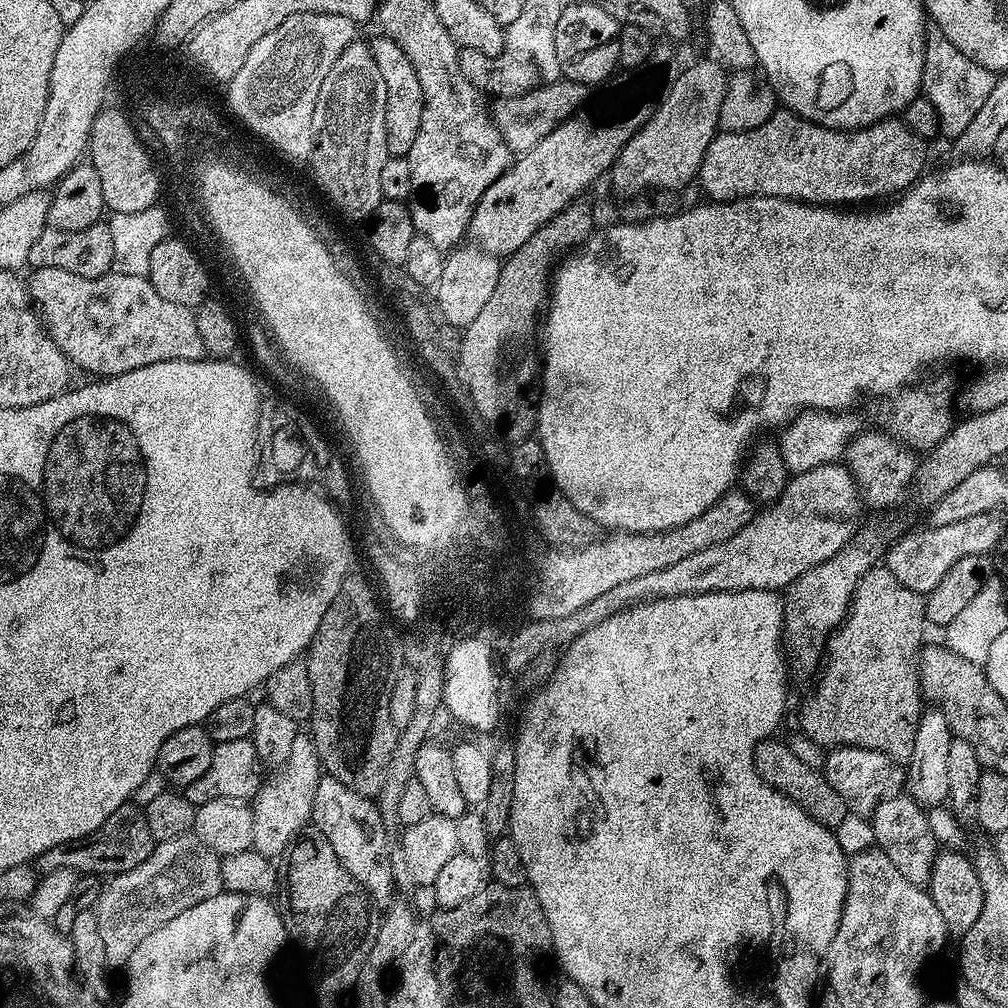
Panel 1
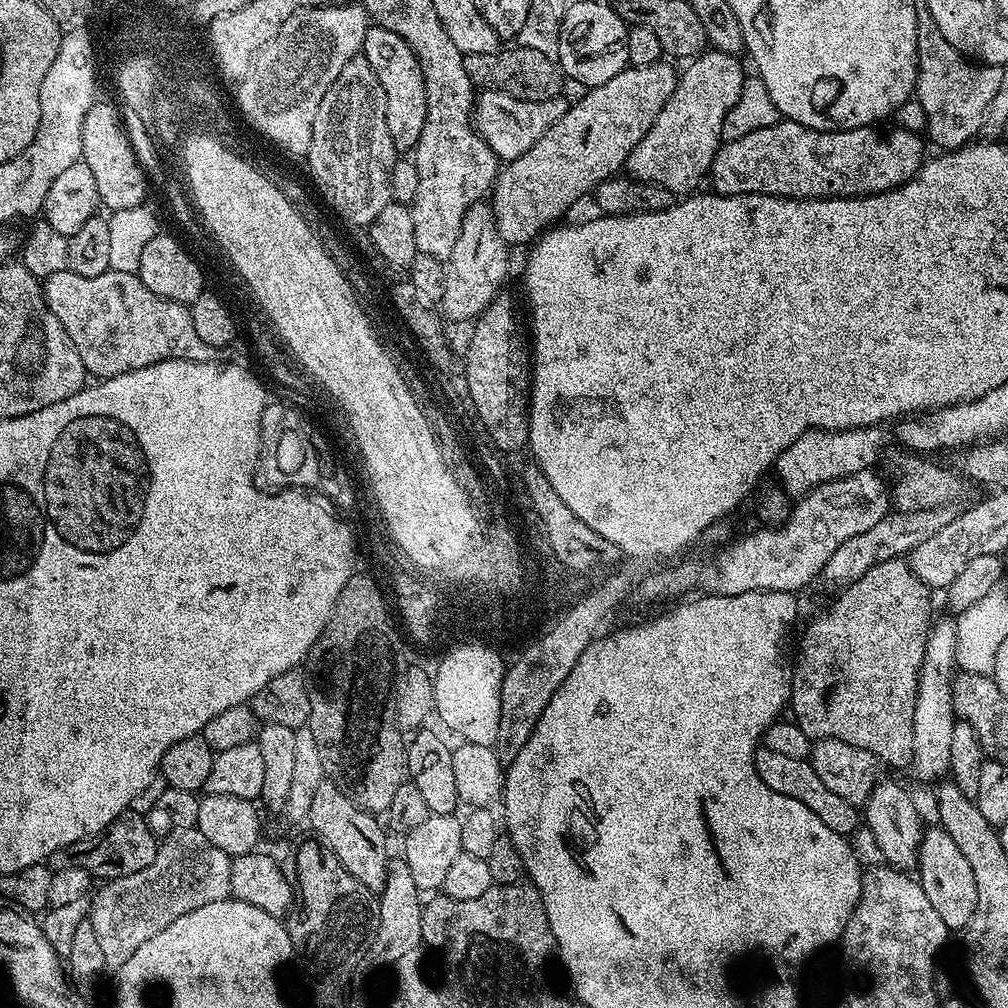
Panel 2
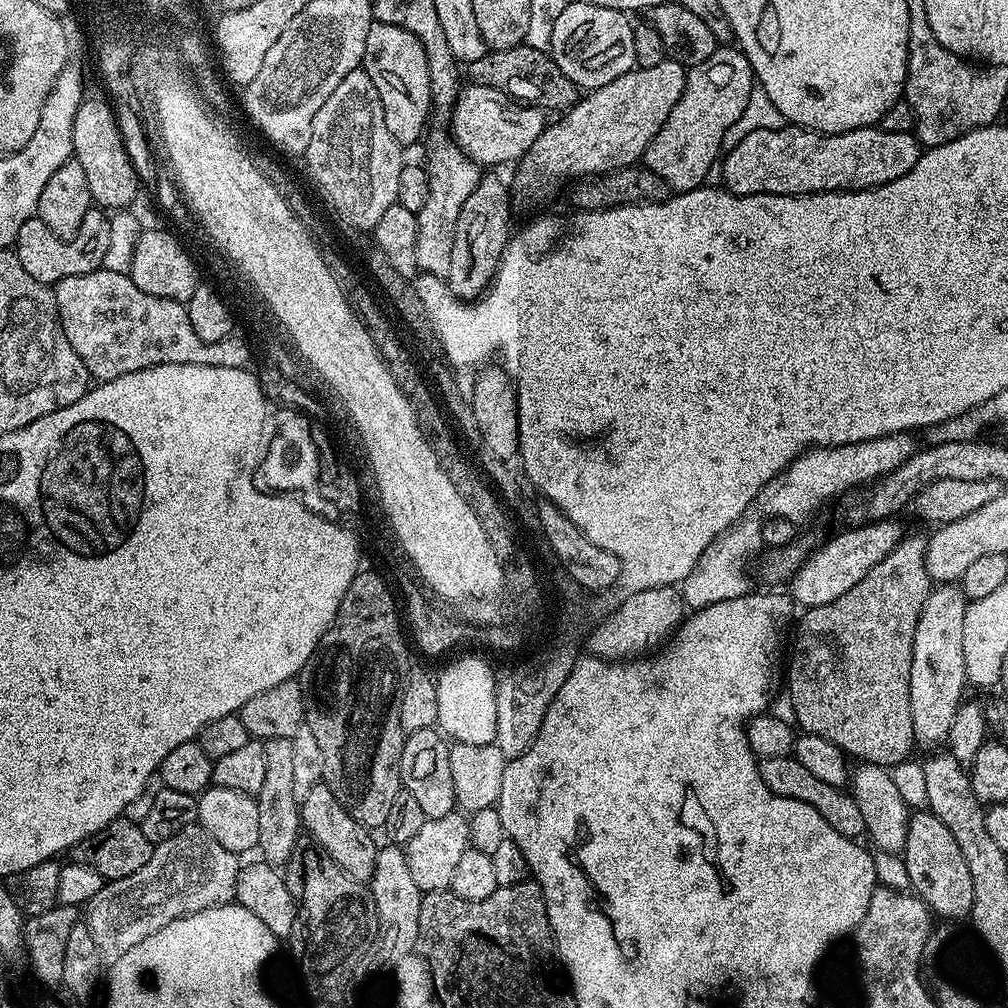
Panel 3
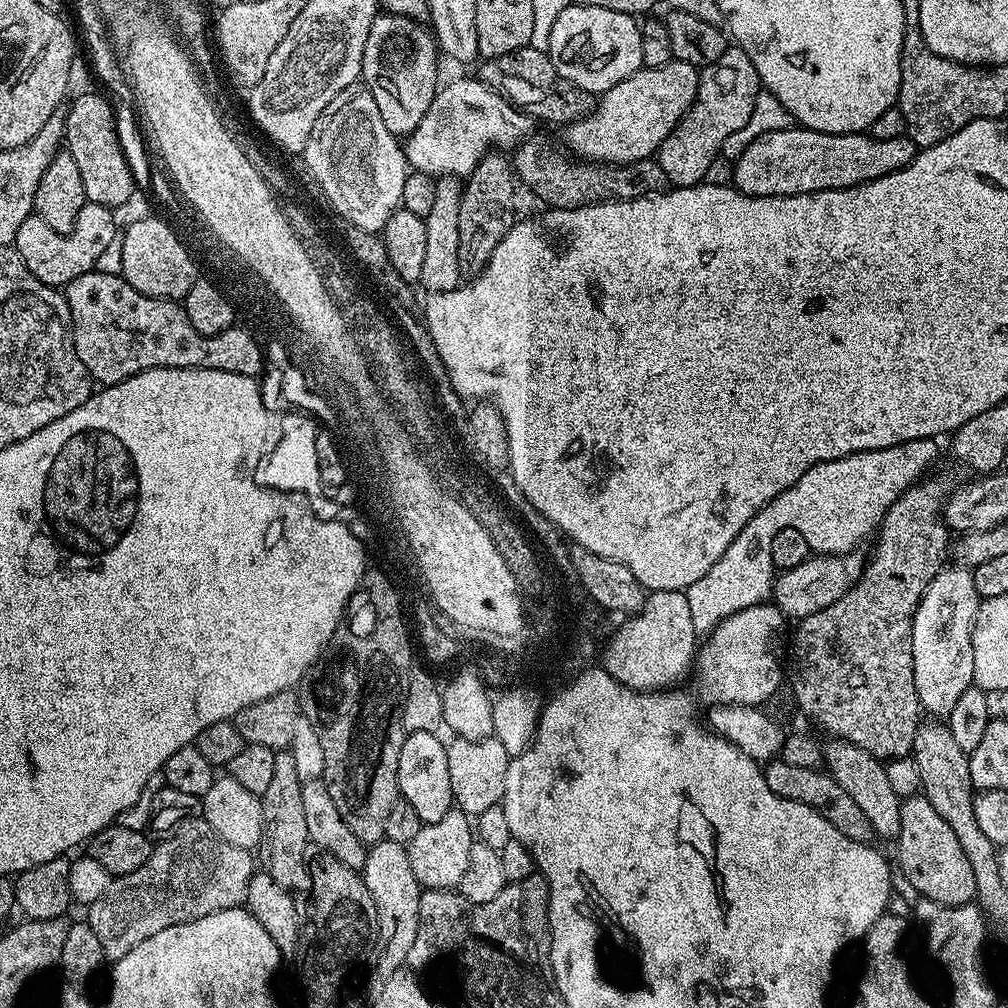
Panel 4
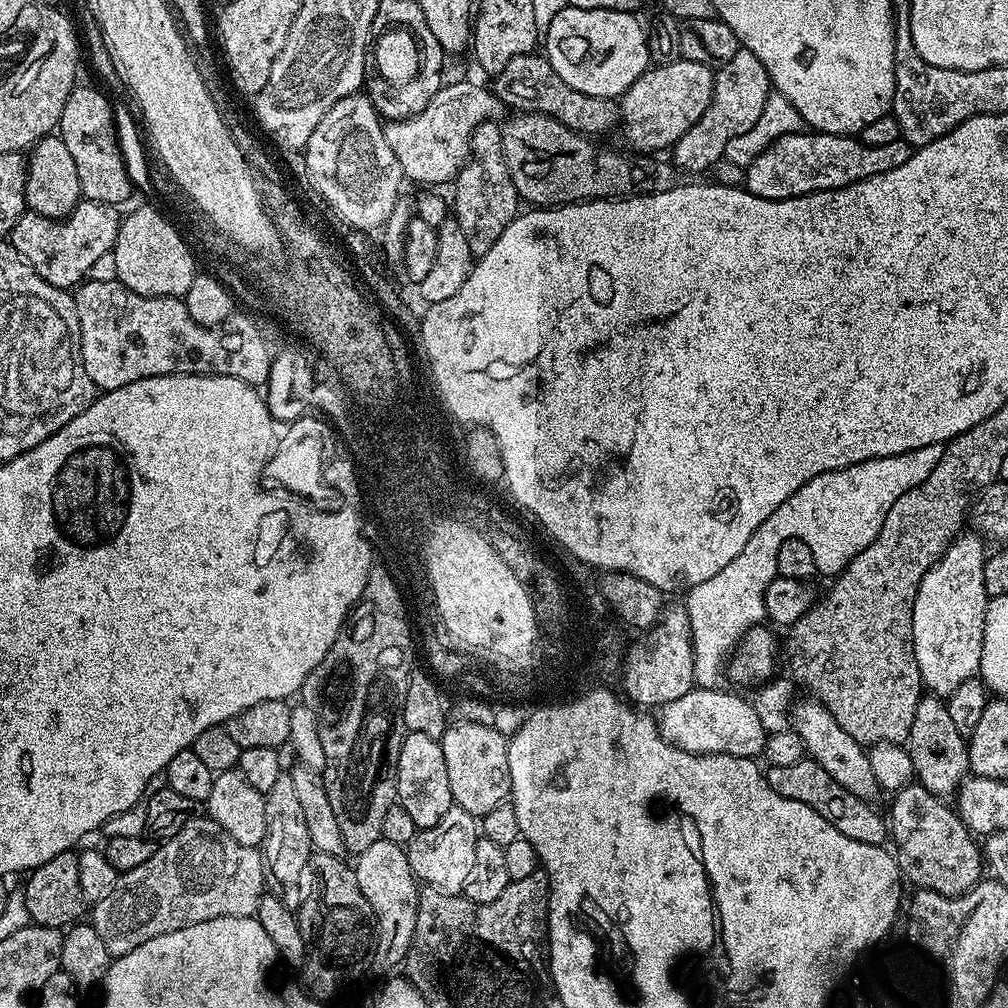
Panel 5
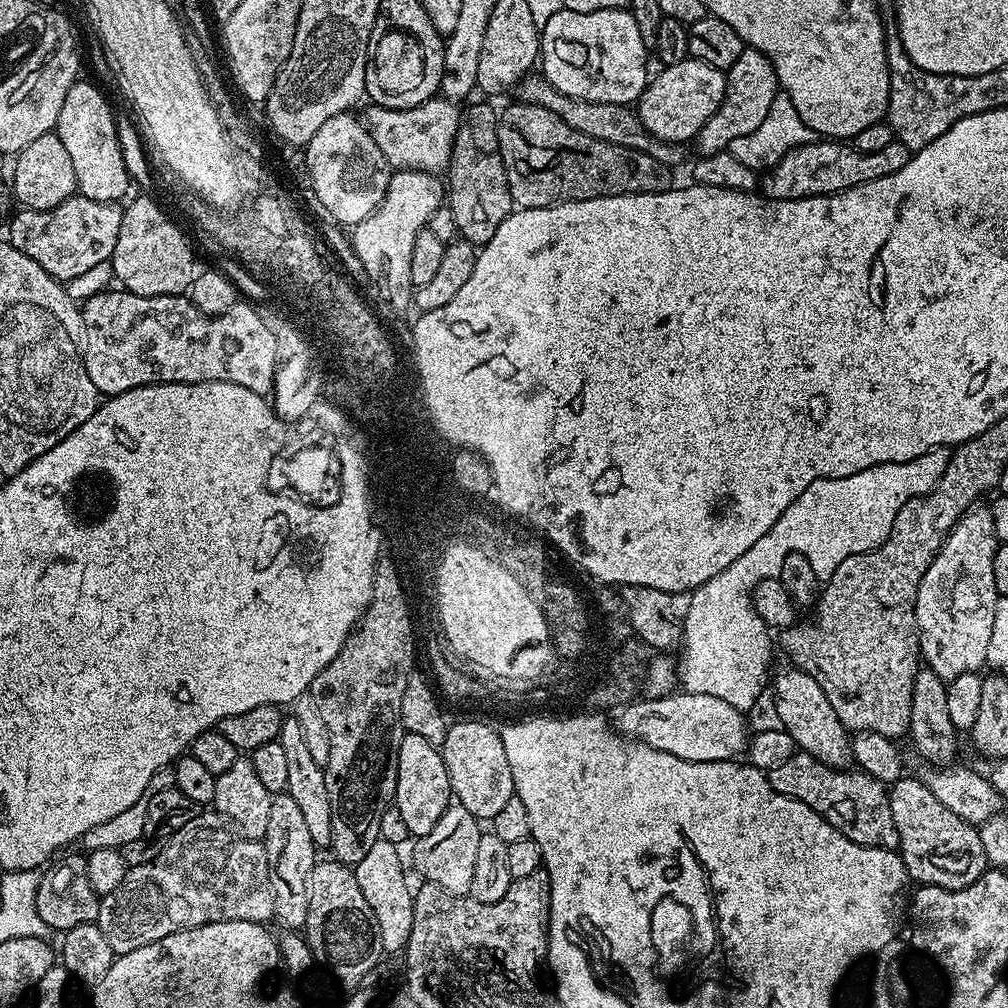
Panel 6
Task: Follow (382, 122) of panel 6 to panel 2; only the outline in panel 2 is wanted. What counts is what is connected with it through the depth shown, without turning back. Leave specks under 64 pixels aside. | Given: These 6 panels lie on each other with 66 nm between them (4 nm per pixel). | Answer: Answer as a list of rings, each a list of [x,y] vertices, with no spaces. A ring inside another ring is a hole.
[[[484,90],[474,100],[474,127],[477,134],[494,150],[494,154],[504,162],[518,158],[566,114],[569,101],[563,95],[553,100],[520,100],[508,92]]]

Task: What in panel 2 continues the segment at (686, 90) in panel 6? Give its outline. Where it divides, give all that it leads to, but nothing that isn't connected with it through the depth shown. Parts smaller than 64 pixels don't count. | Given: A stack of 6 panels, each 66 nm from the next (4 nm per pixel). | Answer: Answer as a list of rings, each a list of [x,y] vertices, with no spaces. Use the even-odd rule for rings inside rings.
[[[667,62],[626,67],[614,74],[610,82],[587,89],[577,104],[569,103],[566,114],[558,118],[526,154],[507,161],[499,169],[490,193],[496,230],[505,244],[527,245],[535,241],[542,230],[563,217],[560,215],[571,204],[578,203],[587,192],[589,195],[603,180],[617,175],[627,165],[630,150],[634,150],[646,130],[654,126],[658,110],[662,110],[670,94],[674,94],[677,79],[677,69],[672,69]]]

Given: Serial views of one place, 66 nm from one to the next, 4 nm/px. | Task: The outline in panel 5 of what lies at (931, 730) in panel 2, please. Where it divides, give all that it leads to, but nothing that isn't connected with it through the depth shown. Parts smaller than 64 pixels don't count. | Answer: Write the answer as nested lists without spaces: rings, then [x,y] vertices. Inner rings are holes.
[[[960,534],[953,539],[944,552],[942,559],[922,578],[918,586],[918,594],[914,598],[912,611],[912,641],[914,642],[914,658],[918,662],[921,685],[931,695],[946,698],[962,686],[962,682],[973,679],[979,673],[982,662],[982,630],[986,622],[989,595],[986,590],[986,574],[984,573],[985,541],[979,535],[964,536]]]

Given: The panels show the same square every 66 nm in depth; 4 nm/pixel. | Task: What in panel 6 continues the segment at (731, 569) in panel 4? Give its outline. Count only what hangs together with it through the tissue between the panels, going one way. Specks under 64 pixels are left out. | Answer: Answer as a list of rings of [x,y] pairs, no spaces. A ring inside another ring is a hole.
[[[935,448],[910,462],[894,462],[893,464],[875,464],[870,466],[870,470],[862,470],[858,474],[850,474],[846,478],[830,478],[829,480],[816,480],[746,550],[746,554],[734,558],[726,570],[714,574],[702,586],[692,589],[687,597],[686,622],[683,628],[682,649],[684,654],[678,659],[678,684],[683,691],[693,692],[694,694],[710,694],[710,698],[720,698],[722,702],[730,702],[742,713],[748,713],[754,700],[758,698],[761,691],[766,688],[764,679],[768,676],[768,659],[772,656],[772,648],[768,645],[770,629],[767,624],[762,622],[762,618],[752,606],[752,591],[758,586],[758,582],[763,580],[774,580],[779,577],[782,570],[782,562],[791,552],[802,554],[806,562],[814,569],[814,574],[826,582],[854,554],[862,554],[877,548],[884,543],[886,537],[892,532],[894,518],[898,518],[898,510],[906,506],[916,496],[925,496],[932,491],[932,487],[942,478],[942,474],[948,465],[950,452],[948,448]]]

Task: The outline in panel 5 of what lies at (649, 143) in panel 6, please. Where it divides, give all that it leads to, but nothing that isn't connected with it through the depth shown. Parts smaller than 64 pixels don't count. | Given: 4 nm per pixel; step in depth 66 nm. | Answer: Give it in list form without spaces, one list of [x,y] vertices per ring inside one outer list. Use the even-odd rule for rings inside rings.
[[[536,55],[514,58],[501,72],[495,73],[493,80],[496,81],[490,84],[490,88],[501,105],[508,107],[509,104],[512,110],[520,112],[541,112],[553,116],[558,122],[589,138],[597,138],[612,127],[617,127],[620,109],[615,99],[582,94],[566,86],[566,82],[558,78],[554,66],[550,66],[547,55]]]

